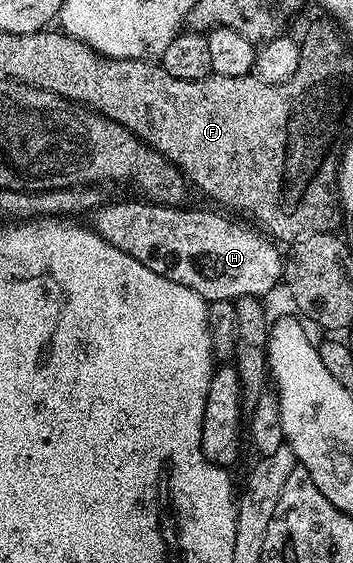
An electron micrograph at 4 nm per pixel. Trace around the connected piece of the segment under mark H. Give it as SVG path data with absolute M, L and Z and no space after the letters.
M138 201L142 203L110 203L103 202L102 206L93 212L92 230L100 237L104 237L104 241L108 241L112 245L116 245L116 249L120 249L124 253L128 253L128 257L136 257L136 261L140 261L140 265L152 269L152 273L156 273L160 277L168 277L168 281L176 281L176 285L184 285L188 289L192 289L196 293L200 293L200 297L207 301L213 299L230 299L229 301L237 301L240 299L248 299L251 297L266 297L266 294L273 289L284 275L284 255L277 251L275 240L267 237L261 230L255 229L253 226L245 227L237 218L225 219L217 210L214 211L182 211L181 206L167 205L164 203L156 203L153 201Z

